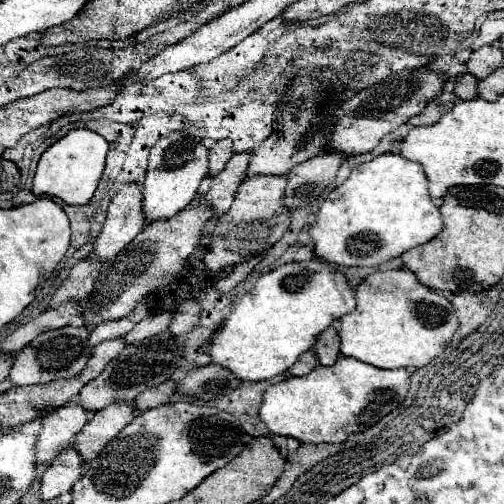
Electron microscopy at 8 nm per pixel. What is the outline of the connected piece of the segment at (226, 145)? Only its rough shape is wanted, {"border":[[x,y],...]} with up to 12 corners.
{"border":[[219,140],[209,150],[209,176],[219,174],[233,156],[233,142]]}

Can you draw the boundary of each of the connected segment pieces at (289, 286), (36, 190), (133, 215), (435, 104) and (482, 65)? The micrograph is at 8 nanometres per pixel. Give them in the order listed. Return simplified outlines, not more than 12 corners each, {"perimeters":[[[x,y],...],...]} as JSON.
{"perimeters":[[[321,260],[263,274],[207,342],[243,382],[271,380],[353,308]],[[67,132],[43,152],[33,194],[87,204],[109,144]],[[141,190],[109,202],[89,256],[109,262],[143,230]],[[441,92],[409,124],[437,122],[457,104],[453,92]],[[483,46],[471,52],[467,72],[477,80],[503,66],[501,50]]]}

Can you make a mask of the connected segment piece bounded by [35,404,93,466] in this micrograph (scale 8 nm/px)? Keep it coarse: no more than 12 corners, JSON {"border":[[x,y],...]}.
{"border":[[79,404],[51,412],[35,444],[35,464],[51,462],[91,420]]}

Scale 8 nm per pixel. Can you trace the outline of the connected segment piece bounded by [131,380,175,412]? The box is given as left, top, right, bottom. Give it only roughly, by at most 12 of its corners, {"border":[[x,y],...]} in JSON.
{"border":[[167,382],[141,392],[131,404],[145,412],[169,402],[175,382]]}

